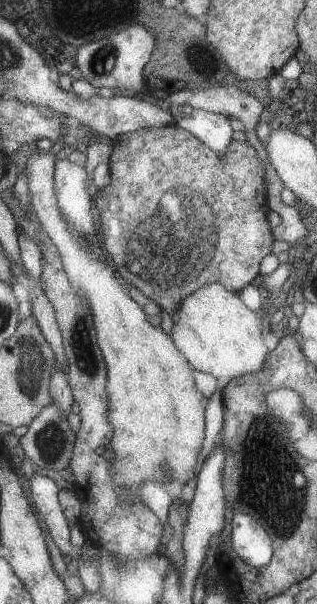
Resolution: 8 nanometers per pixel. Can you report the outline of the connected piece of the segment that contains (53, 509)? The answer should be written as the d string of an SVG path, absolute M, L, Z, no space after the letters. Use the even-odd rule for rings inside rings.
M35 472L28 480L32 498L40 517L47 524L51 538L62 553L77 558L79 561L80 548L71 548L68 541L68 523L64 518L64 511L59 501L61 488L53 478Z

